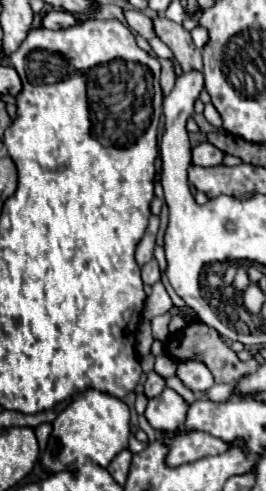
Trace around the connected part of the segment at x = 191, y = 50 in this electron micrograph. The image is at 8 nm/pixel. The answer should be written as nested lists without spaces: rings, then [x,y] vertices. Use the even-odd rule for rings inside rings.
[[[164,16],[154,18],[154,28],[158,38],[170,46],[170,50],[174,52],[176,62],[182,66],[184,72],[190,70],[200,70],[202,68],[202,54],[200,50],[192,44],[190,32],[184,30],[180,24],[170,22]]]

